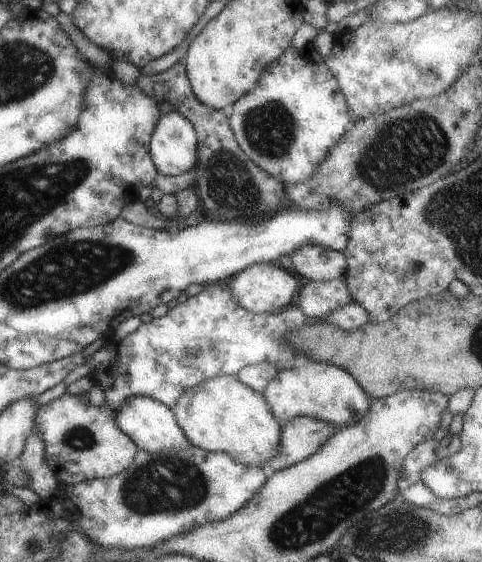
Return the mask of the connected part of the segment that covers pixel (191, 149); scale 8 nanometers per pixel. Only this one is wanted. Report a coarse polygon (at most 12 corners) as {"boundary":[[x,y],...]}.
{"boundary":[[160,115],[148,147],[158,174],[195,168],[190,121]]}

